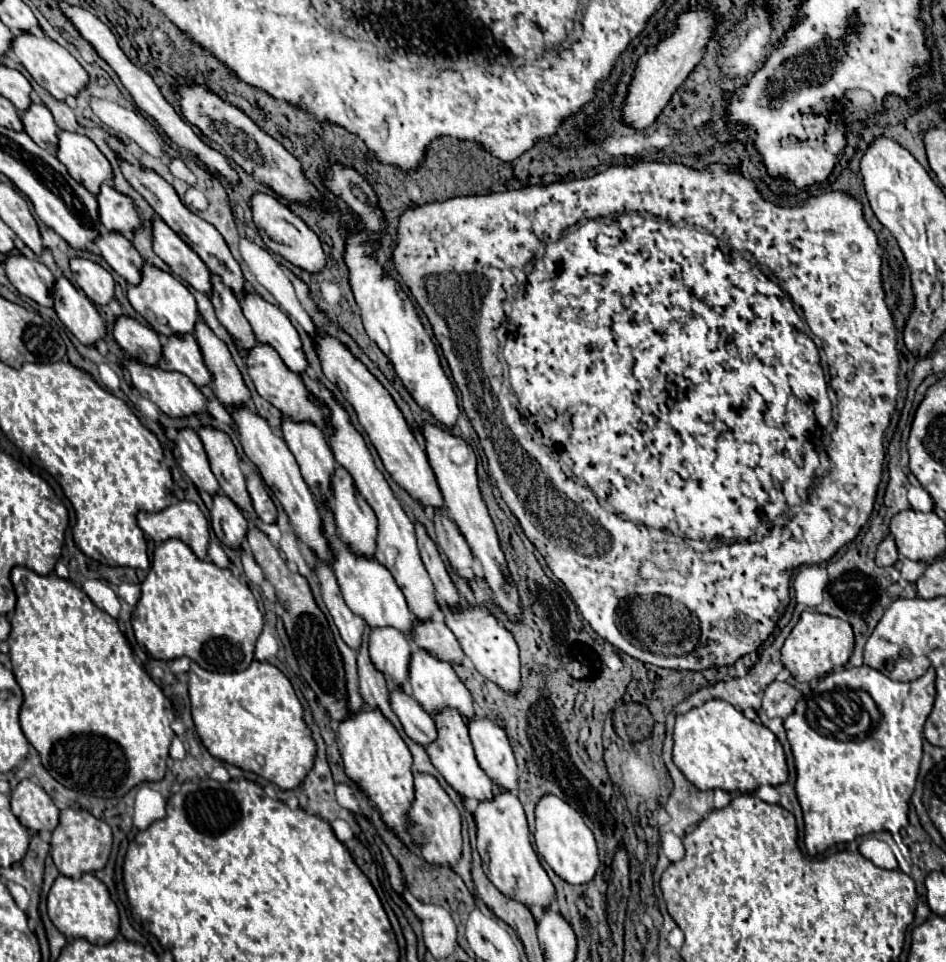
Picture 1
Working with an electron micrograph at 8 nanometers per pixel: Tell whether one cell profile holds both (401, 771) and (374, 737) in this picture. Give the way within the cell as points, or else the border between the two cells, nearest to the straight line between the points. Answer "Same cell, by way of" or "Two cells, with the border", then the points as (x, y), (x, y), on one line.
Same cell, by way of (389, 769)

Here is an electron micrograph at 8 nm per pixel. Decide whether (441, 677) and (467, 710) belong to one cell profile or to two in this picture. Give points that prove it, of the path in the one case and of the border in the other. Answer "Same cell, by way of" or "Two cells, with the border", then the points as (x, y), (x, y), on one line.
Same cell, by way of (453, 692)

